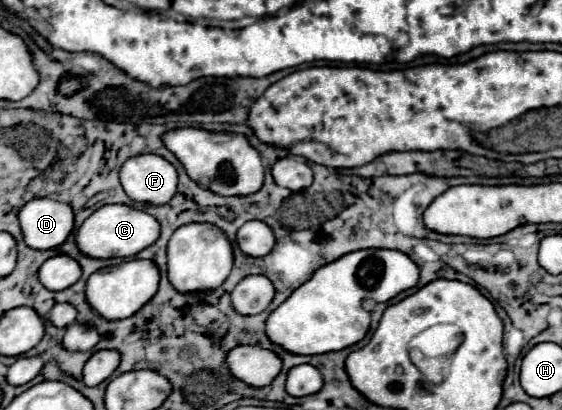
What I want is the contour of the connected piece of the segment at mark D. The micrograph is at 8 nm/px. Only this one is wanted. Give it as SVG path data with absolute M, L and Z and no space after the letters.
M33 199L19 211L23 241L31 249L53 249L61 245L73 229L69 205L53 199Z

